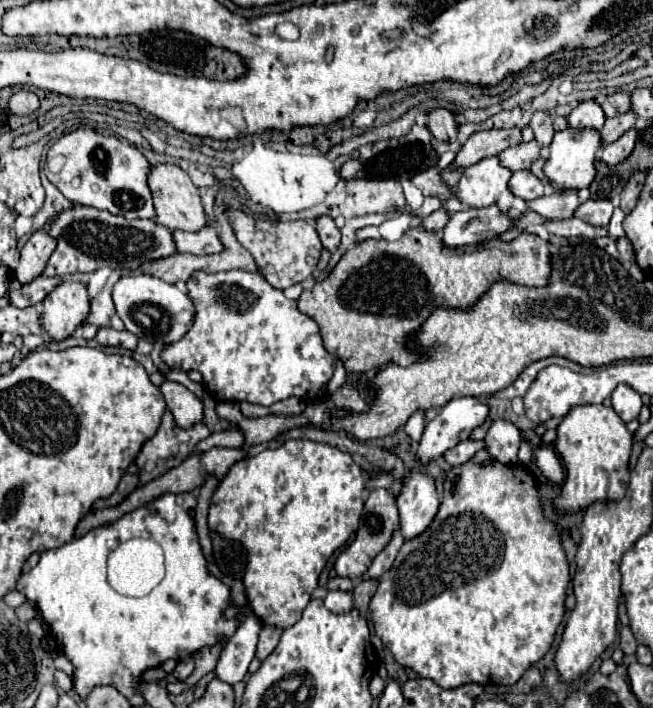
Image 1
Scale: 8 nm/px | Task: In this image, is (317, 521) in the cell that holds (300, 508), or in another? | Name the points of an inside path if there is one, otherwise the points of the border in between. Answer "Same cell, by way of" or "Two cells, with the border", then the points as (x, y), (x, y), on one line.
Same cell, by way of (307, 518)

